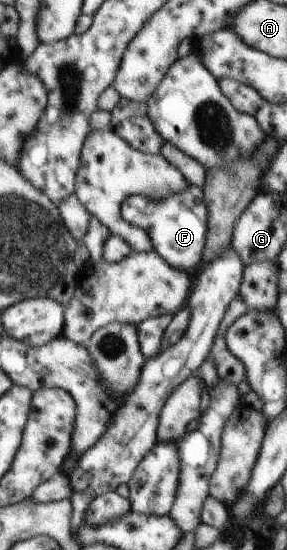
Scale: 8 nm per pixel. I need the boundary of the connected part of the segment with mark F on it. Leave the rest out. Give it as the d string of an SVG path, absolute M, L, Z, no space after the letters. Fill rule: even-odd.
M190 185L161 200L143 195L133 195L123 201L120 213L130 225L143 229L151 239L154 250L170 267L183 270L193 269L202 259L208 231L208 210L203 202L202 189Z

